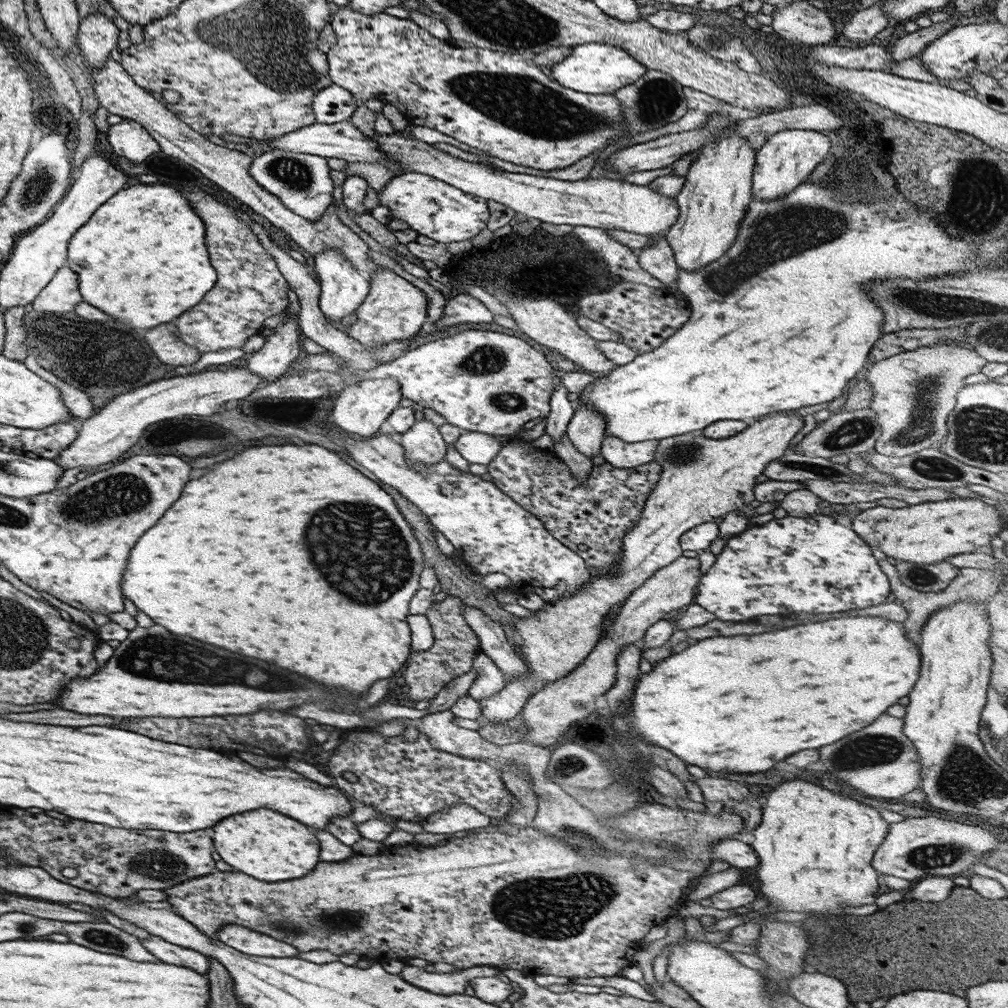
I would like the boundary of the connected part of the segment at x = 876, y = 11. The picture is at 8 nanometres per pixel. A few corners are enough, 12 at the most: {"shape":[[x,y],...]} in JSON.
{"shape":[[881,2],[849,15],[841,39],[851,48],[871,45],[887,23]]}

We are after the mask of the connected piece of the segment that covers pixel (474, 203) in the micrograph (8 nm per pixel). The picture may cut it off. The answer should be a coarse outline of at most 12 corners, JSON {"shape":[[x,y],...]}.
{"shape":[[403,172],[378,205],[439,243],[486,228],[485,200]]}

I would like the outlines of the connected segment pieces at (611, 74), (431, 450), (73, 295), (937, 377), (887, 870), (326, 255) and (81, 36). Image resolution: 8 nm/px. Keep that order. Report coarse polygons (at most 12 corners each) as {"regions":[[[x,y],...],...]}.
{"regions":[[[612,45],[571,48],[550,68],[559,86],[608,95],[645,73]],[[429,420],[396,437],[407,464],[437,464],[447,443]],[[65,265],[30,303],[58,314],[81,300],[75,272]],[[931,345],[867,364],[880,435],[902,457],[947,434],[986,360]],[[934,816],[889,823],[875,873],[952,878],[997,834]],[[337,250],[313,255],[319,310],[329,322],[353,313],[368,282]],[[103,14],[80,19],[76,42],[89,68],[101,68],[118,43]]]}

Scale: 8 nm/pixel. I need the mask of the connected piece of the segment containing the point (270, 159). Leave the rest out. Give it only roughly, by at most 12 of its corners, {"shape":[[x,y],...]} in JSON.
{"shape":[[277,149],[247,167],[259,187],[309,222],[332,204],[323,156]]}

